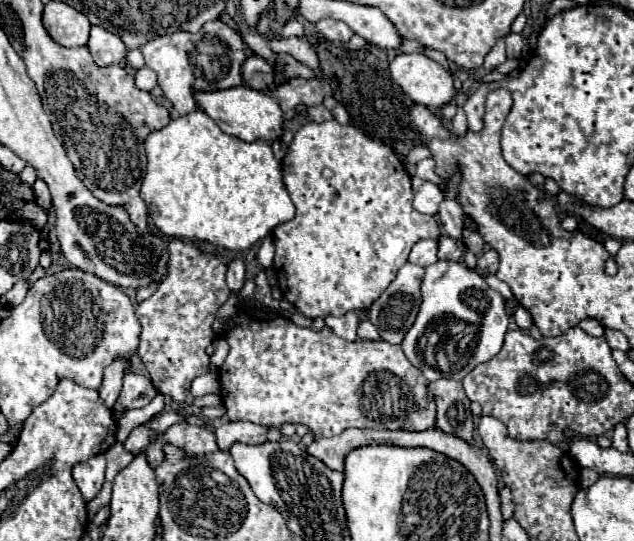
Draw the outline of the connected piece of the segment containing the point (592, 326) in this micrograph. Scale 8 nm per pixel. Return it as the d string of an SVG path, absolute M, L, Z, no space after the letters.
M585 319L585 321L581 321L579 323L579 327L585 331L585 333L589 333L589 335L595 335L595 337L601 337L603 335L603 325L599 323L599 321L595 321L595 319Z

